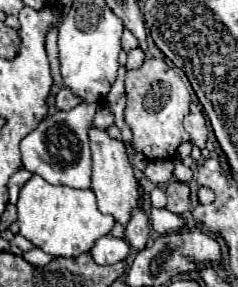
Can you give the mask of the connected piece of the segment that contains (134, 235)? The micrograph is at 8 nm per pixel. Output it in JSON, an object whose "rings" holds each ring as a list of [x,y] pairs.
{"rings":[[[141,207],[133,209],[133,219],[125,229],[125,241],[135,249],[143,251],[149,241],[149,217]]]}

